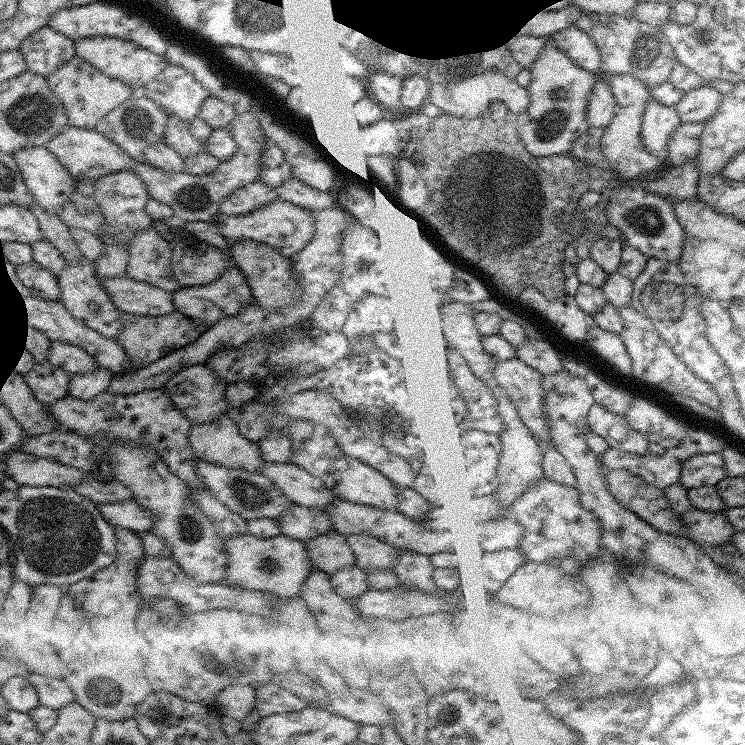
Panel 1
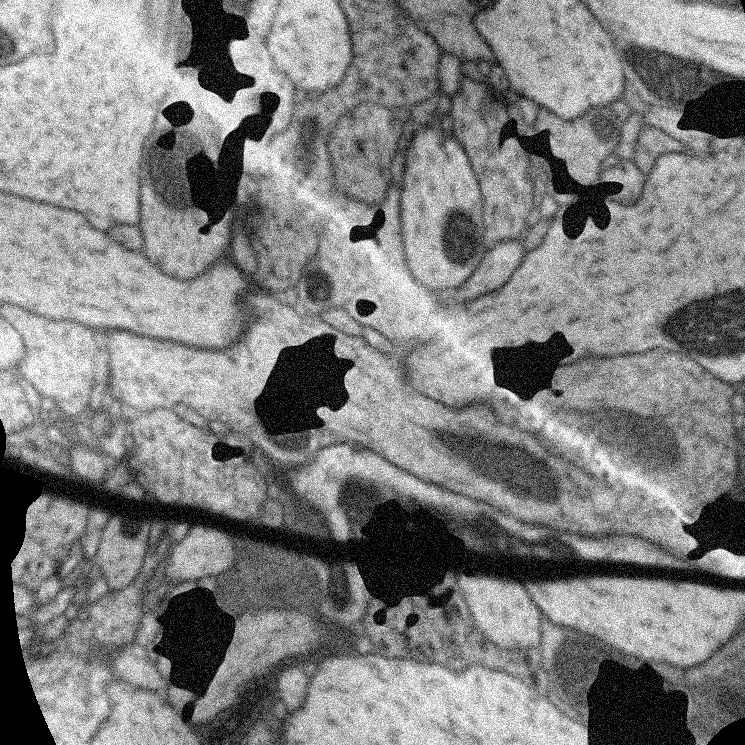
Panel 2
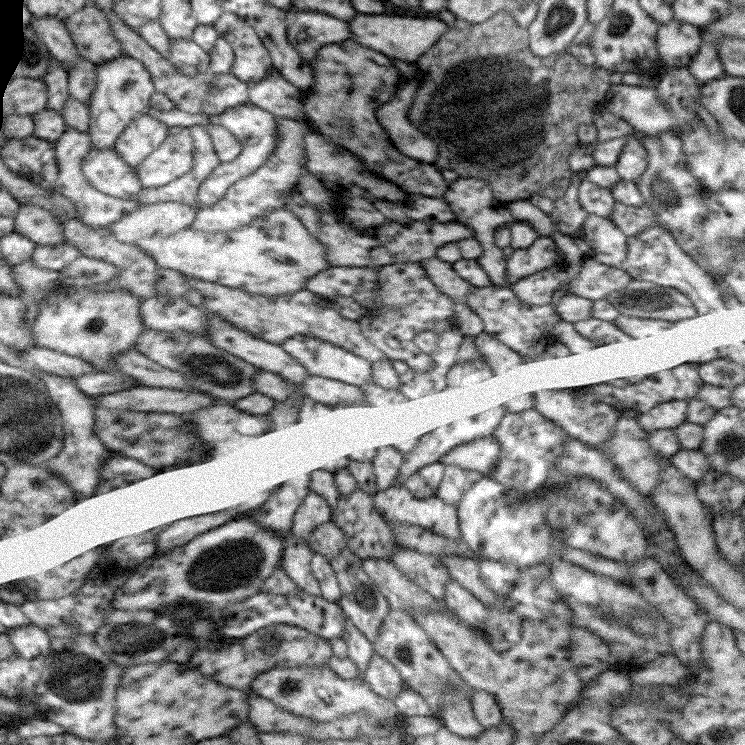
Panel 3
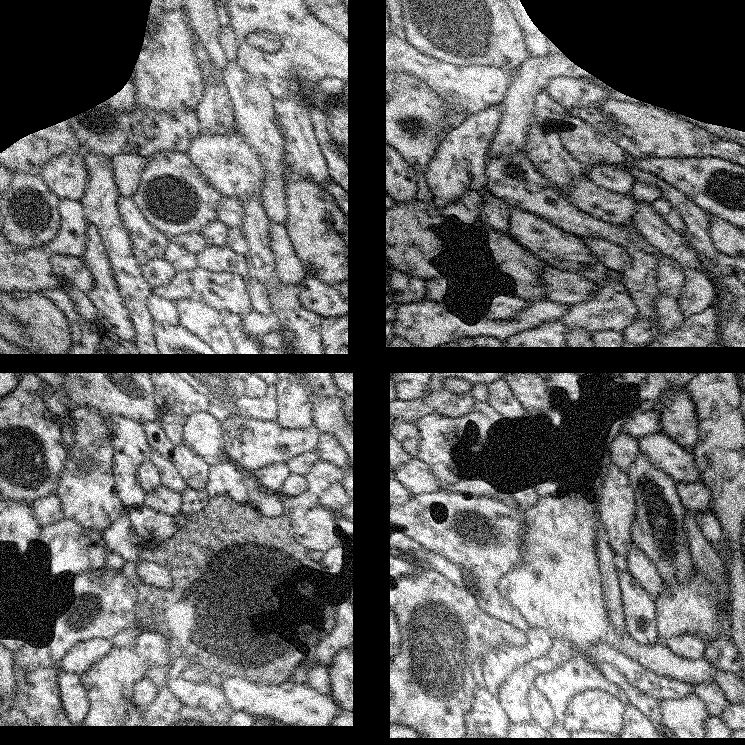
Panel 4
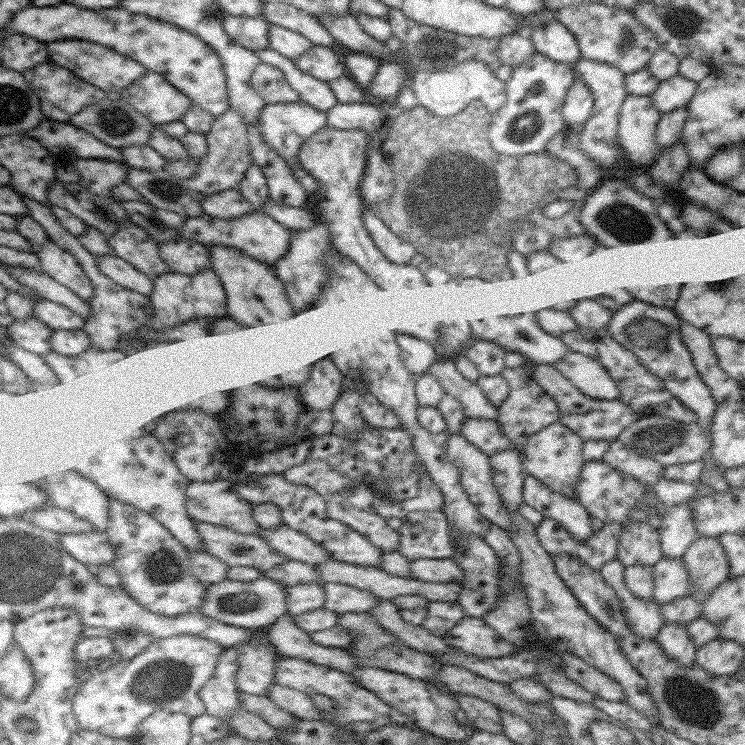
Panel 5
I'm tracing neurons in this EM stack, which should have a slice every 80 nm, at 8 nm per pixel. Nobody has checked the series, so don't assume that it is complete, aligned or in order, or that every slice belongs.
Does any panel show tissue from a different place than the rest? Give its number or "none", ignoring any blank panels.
2

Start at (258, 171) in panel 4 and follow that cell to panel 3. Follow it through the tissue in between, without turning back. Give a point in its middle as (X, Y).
(719, 493)

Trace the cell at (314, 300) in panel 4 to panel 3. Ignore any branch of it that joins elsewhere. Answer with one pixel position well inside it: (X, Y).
(530, 445)

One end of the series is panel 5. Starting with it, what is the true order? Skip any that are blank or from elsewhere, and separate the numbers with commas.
5, 1, 3, 4

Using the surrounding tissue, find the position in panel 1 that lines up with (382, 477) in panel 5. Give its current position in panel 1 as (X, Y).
(398, 406)

